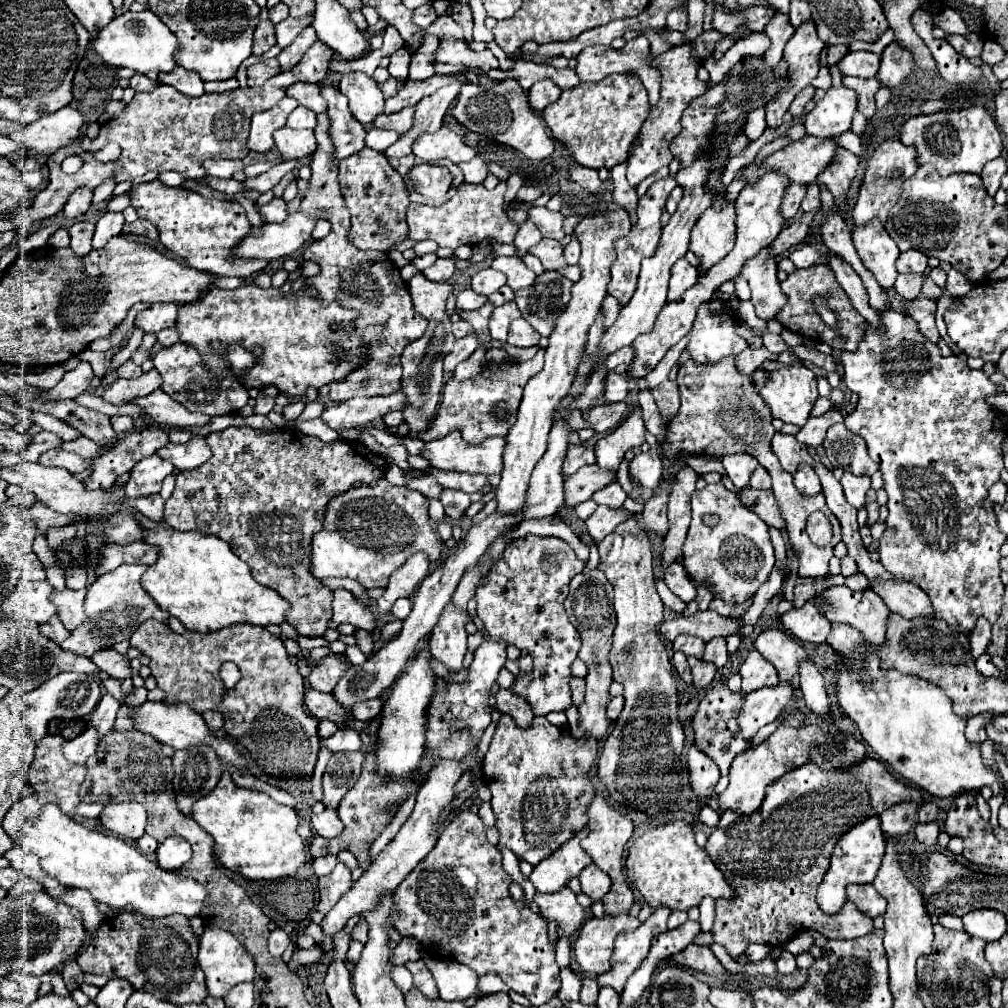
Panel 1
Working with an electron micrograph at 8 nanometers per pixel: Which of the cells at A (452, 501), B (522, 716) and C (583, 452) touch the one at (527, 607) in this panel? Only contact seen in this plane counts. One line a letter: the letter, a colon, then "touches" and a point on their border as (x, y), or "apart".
A: apart
B: touches (525, 700)
C: apart

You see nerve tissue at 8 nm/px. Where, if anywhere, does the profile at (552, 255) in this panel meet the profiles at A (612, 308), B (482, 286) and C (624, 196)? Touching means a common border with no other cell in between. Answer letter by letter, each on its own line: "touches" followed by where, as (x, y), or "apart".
A: apart
B: apart
C: apart

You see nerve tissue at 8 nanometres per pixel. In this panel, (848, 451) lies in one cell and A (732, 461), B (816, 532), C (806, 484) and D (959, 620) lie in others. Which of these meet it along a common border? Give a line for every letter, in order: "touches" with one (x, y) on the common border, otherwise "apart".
A: apart
B: apart
C: apart
D: touches (864, 442)

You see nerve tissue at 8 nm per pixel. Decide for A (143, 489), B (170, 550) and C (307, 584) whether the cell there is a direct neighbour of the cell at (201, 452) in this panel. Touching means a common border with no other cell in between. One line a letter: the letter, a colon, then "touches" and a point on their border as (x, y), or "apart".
A: touches (165, 459)
B: apart
C: touches (205, 460)

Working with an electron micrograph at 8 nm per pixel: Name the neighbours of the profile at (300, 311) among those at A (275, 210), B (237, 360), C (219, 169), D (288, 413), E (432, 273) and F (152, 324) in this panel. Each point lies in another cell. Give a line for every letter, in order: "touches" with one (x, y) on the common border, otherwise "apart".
A: apart
B: touches (246, 350)
C: apart
D: touches (298, 399)
E: apart
F: touches (177, 315)

